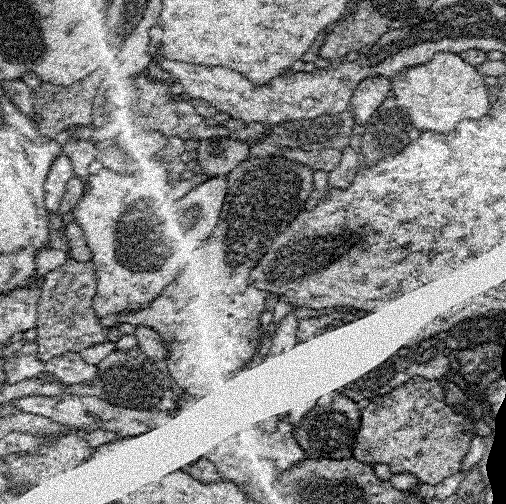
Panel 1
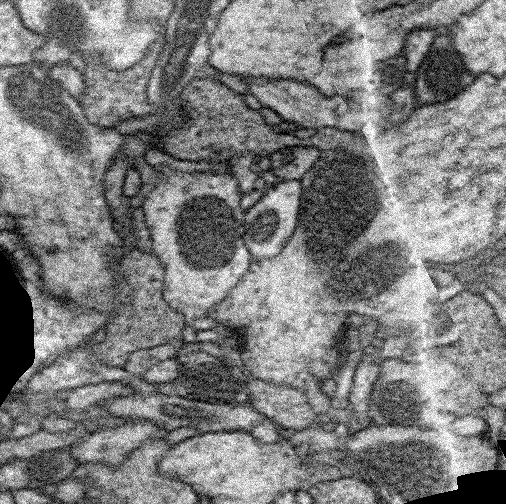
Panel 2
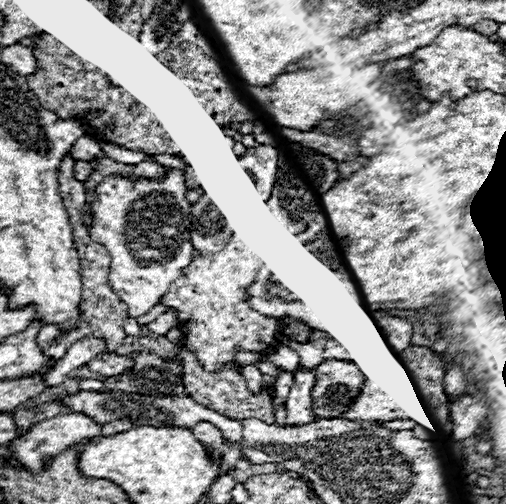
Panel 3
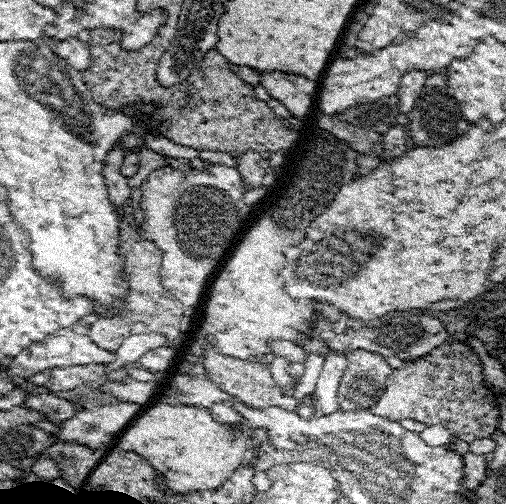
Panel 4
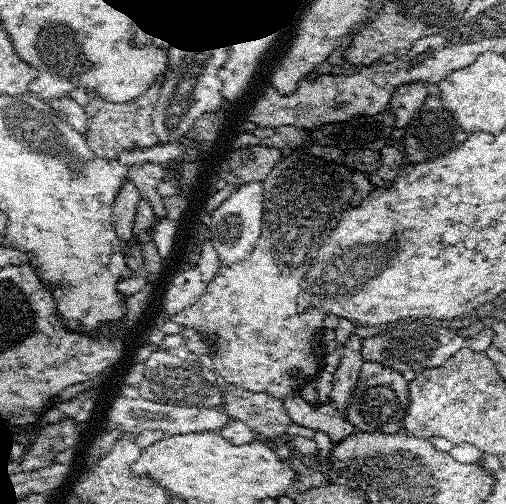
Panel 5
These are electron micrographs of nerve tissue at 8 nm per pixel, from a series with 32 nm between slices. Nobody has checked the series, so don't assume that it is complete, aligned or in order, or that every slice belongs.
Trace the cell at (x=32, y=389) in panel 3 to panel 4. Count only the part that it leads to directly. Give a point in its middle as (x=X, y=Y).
(x=64, y=379)

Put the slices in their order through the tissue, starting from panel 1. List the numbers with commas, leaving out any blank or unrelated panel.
1, 5, 2, 4, 3

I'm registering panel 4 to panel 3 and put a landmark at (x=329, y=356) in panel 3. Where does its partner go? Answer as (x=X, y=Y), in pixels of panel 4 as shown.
(x=358, y=347)

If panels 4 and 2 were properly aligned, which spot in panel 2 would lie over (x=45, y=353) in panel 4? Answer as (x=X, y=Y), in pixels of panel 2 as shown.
(x=57, y=376)

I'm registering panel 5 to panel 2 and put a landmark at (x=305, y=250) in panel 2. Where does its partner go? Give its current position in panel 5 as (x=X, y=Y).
(x=273, y=252)

